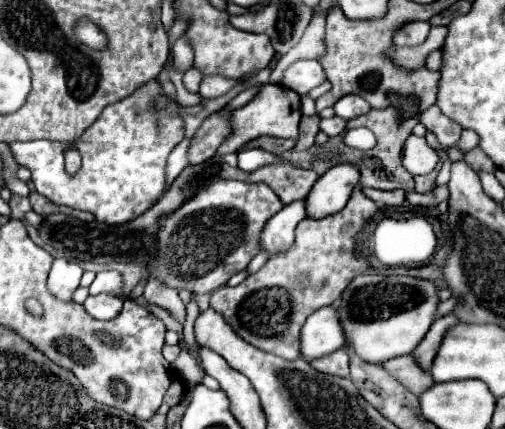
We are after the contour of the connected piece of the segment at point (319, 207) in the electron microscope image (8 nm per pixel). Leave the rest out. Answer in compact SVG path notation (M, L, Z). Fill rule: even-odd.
M350 163L332 165L318 181L312 185L306 201L306 217L322 219L338 213L350 199L354 185L358 183L358 169Z

